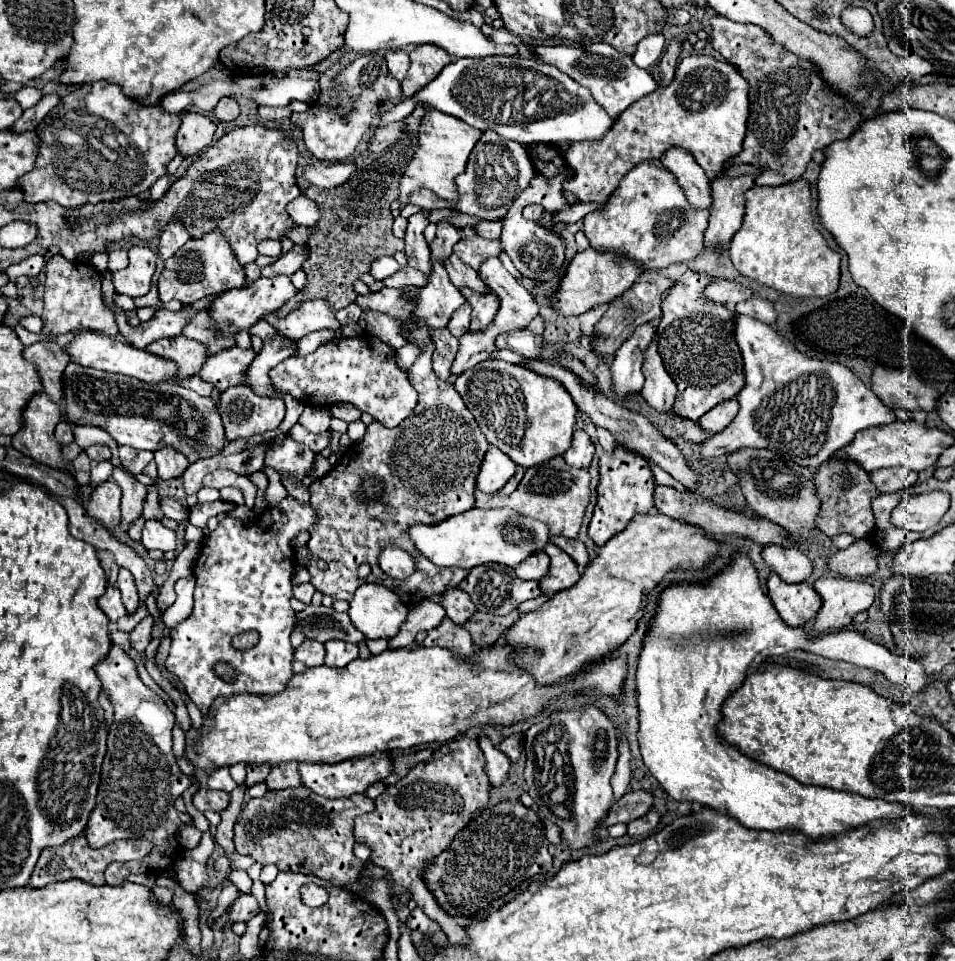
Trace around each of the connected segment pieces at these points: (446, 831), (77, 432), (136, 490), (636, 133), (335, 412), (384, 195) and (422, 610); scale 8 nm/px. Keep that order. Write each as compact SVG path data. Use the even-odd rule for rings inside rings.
M462 734L450 740L434 752L428 762L416 764L400 782L386 786L376 798L376 810L362 814L354 824L354 838L360 844L370 846L370 860L376 866L388 870L390 880L412 894L416 906L424 910L428 918L440 924L452 944L468 942L464 928L446 914L434 894L424 886L424 870L432 866L434 858L442 854L452 838L472 820L472 816L488 806L490 782L484 772L484 756L480 754L476 738Z
M74 426L74 440L76 444L86 450L88 446L92 446L94 442L102 442L102 444L108 444L112 448L112 454L118 456L118 444L108 438L108 434L104 434L100 428L96 426Z
M114 466L112 478L122 488L122 528L128 530L130 522L142 514L142 504L146 498L146 486L142 486L136 476L128 474L124 466Z
M686 56L676 70L676 76L670 86L656 88L652 94L640 98L634 102L620 118L616 118L614 126L608 130L608 134L598 142L576 142L566 150L566 162L574 168L574 180L564 182L564 190L572 192L580 202L598 202L602 204L620 184L622 176L628 174L630 168L634 168L642 160L654 160L660 158L664 150L670 146L682 146L688 148L696 162L704 166L704 172L708 178L714 178L722 170L722 162L734 158L742 150L742 142L746 136L746 124L750 114L750 102L748 102L748 82L740 76L740 72L728 64L718 62L710 56Z
M336 404L330 408L332 410L332 416L334 418L340 418L340 420L346 420L346 422L354 422L354 420L360 420L360 410L352 404Z
M416 106L408 118L380 126L372 138L368 154L354 160L358 172L354 172L348 184L334 190L310 186L304 192L308 198L318 202L322 220L318 222L314 238L308 240L308 259L302 266L308 284L278 310L280 316L288 314L290 306L294 306L300 298L304 300L304 296L326 298L336 310L346 308L358 298L358 292L354 292L354 282L360 278L360 274L370 272L370 264L380 256L394 256L398 250L404 250L404 240L398 240L392 234L394 216L390 212L390 202L398 198L404 166L412 160L412 154L416 154L418 128L426 112L426 106Z
M429 599L422 600L416 606L410 608L406 622L402 624L400 632L388 640L388 648L406 648L412 644L416 632L420 630L432 630L438 626L446 616L442 606Z

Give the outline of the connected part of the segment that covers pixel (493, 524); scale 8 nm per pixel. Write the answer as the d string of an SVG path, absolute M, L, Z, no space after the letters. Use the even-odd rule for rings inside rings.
M472 508L464 514L456 514L432 526L414 524L408 528L408 536L412 538L420 554L424 554L436 566L448 566L448 568L458 566L466 570L486 562L498 562L514 568L524 558L528 558L528 554L542 550L550 538L548 526L544 522L520 516L508 508L500 510Z

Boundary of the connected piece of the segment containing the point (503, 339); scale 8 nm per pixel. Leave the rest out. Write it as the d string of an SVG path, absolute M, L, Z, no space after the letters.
M530 330L508 332L496 338L496 348L508 348L524 358L540 358L544 338L542 334L532 334Z

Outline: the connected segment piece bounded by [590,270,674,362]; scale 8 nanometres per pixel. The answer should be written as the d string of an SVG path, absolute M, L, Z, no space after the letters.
M644 272L638 282L634 282L634 286L630 290L626 290L620 298L616 298L608 312L602 316L602 320L594 326L594 338L590 342L590 352L598 358L602 358L604 362L610 362L616 354L616 350L622 346L624 340L630 338L632 330L636 330L640 324L650 322L650 320L660 320L660 302L662 302L662 294L672 286L674 282L660 276L658 272Z

